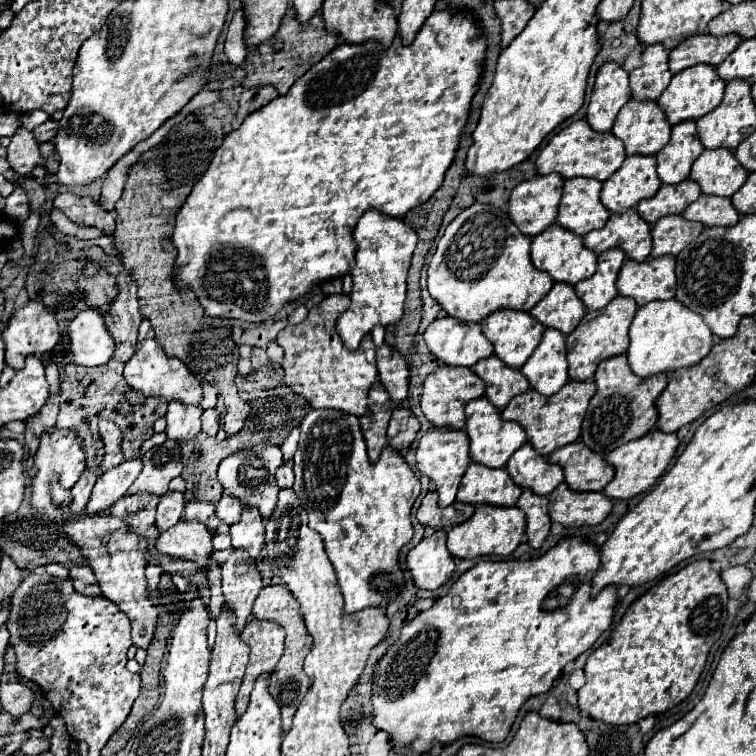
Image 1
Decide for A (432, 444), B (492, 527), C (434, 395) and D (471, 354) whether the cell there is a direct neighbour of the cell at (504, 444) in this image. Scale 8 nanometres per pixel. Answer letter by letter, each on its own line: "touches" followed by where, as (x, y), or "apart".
A: touches (468, 445)
B: apart
C: touches (464, 409)
D: apart

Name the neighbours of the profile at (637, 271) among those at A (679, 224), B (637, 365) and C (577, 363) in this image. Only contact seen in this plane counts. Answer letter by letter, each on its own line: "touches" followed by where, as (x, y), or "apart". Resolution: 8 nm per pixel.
A: touches (662, 255)
B: touches (656, 299)
C: touches (629, 296)

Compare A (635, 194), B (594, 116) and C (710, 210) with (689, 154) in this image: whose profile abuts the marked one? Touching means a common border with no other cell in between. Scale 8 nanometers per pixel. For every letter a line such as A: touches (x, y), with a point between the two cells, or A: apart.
A: touches (656, 170)
B: apart
C: apart

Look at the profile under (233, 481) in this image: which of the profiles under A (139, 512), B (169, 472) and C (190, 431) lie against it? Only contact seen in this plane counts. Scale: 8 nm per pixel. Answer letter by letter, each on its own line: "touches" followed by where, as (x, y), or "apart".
A: apart
B: apart
C: apart

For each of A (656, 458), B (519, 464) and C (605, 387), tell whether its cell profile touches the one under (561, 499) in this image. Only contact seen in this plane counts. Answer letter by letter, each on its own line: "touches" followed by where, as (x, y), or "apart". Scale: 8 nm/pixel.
A: touches (606, 495)
B: touches (554, 489)
C: apart

